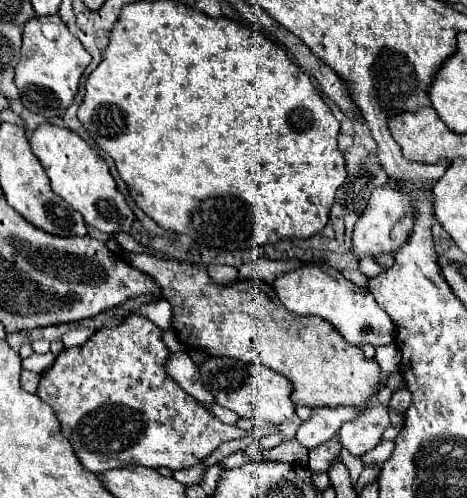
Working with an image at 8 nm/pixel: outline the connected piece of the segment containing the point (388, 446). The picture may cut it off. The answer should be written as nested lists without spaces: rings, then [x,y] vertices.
[[[380,441],[380,445],[376,445],[370,453],[366,453],[362,457],[362,461],[364,461],[364,465],[378,463],[378,467],[382,467],[384,461],[392,455],[392,451],[394,451],[394,441]]]

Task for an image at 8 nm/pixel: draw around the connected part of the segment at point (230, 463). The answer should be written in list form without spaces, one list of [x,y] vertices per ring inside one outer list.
[[[238,451],[238,453],[232,453],[232,455],[228,455],[228,457],[224,457],[222,461],[220,461],[220,465],[224,467],[224,469],[230,469],[230,467],[238,467],[238,465],[244,465],[246,461],[250,461],[242,451]]]

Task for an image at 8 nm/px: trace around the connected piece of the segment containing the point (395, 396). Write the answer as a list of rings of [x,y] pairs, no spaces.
[[[400,387],[392,393],[392,399],[388,405],[410,405],[410,391],[406,387]]]

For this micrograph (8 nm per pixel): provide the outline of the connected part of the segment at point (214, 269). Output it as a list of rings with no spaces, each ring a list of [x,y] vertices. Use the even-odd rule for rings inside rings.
[[[208,265],[208,273],[218,285],[220,283],[232,283],[238,279],[238,269],[230,267],[230,265]],[[222,267],[226,267],[226,269],[222,269]]]

